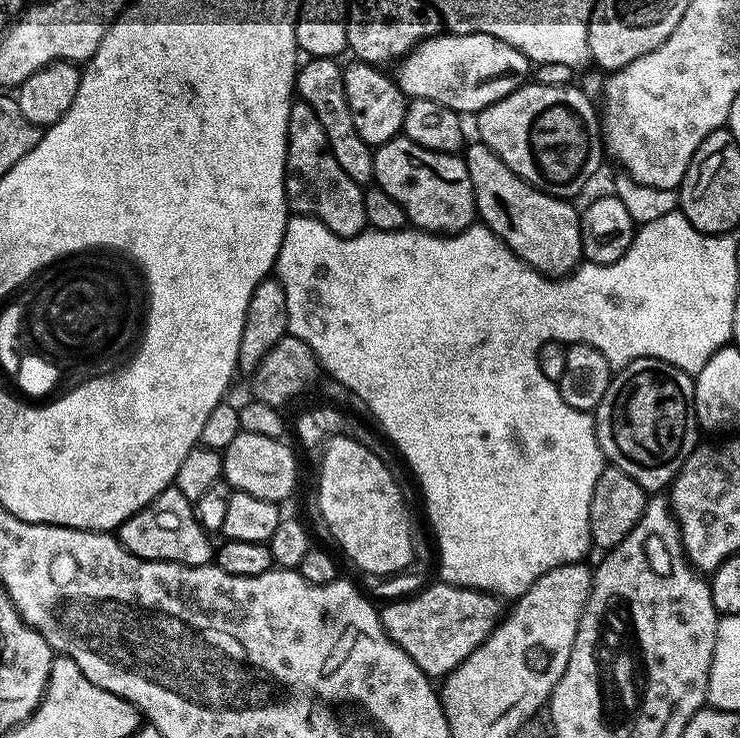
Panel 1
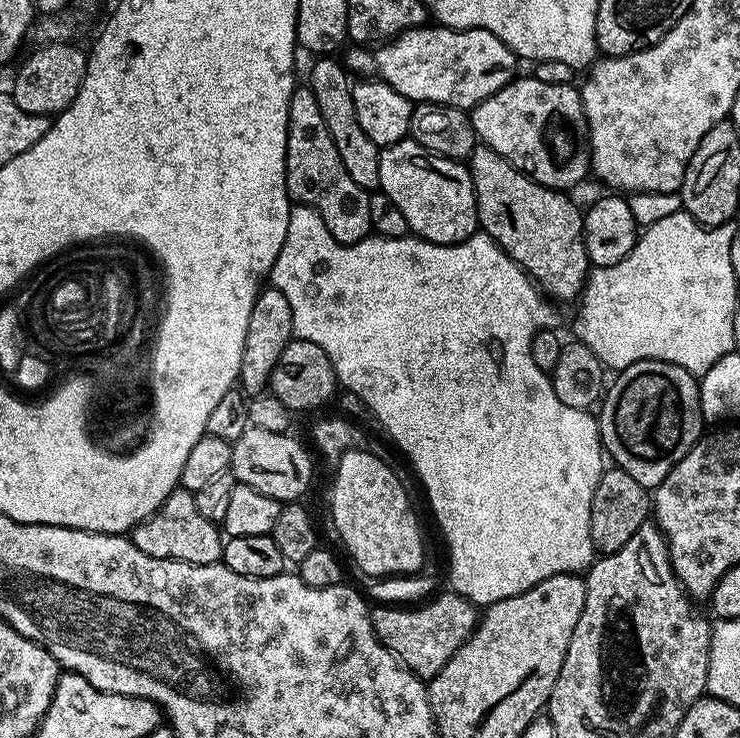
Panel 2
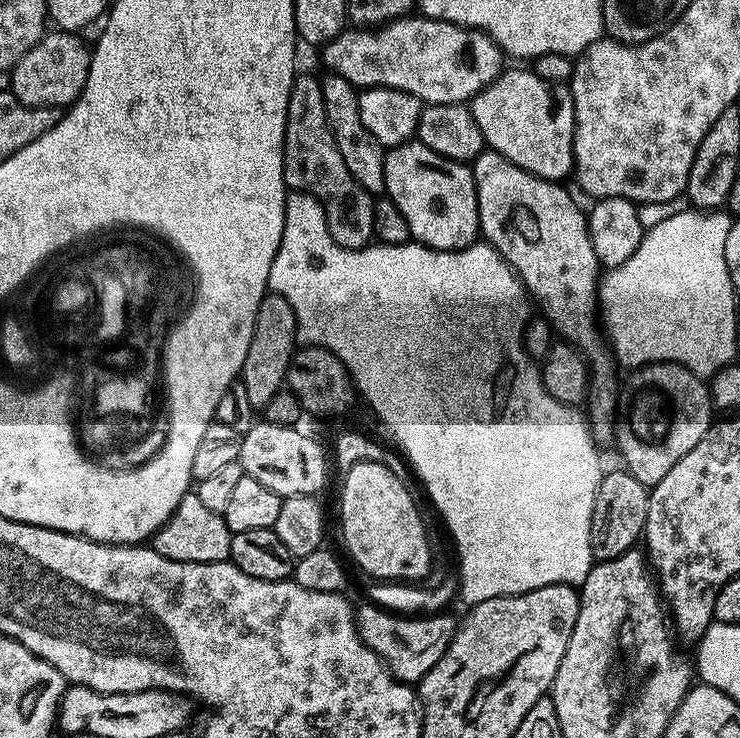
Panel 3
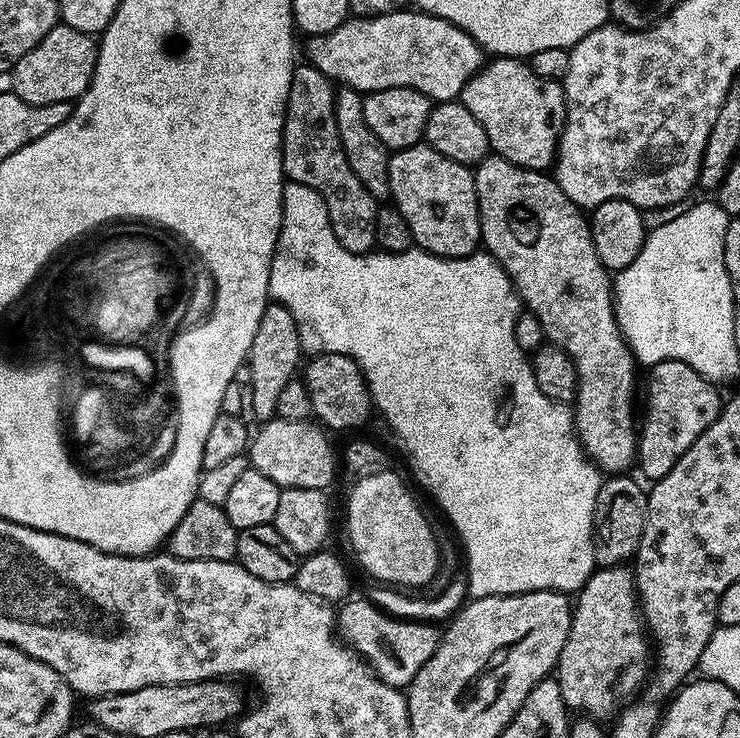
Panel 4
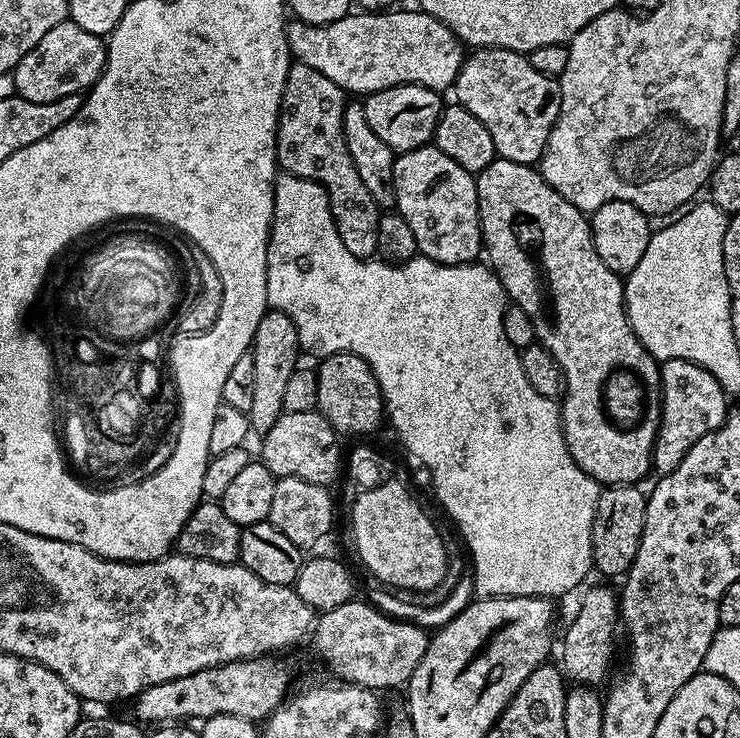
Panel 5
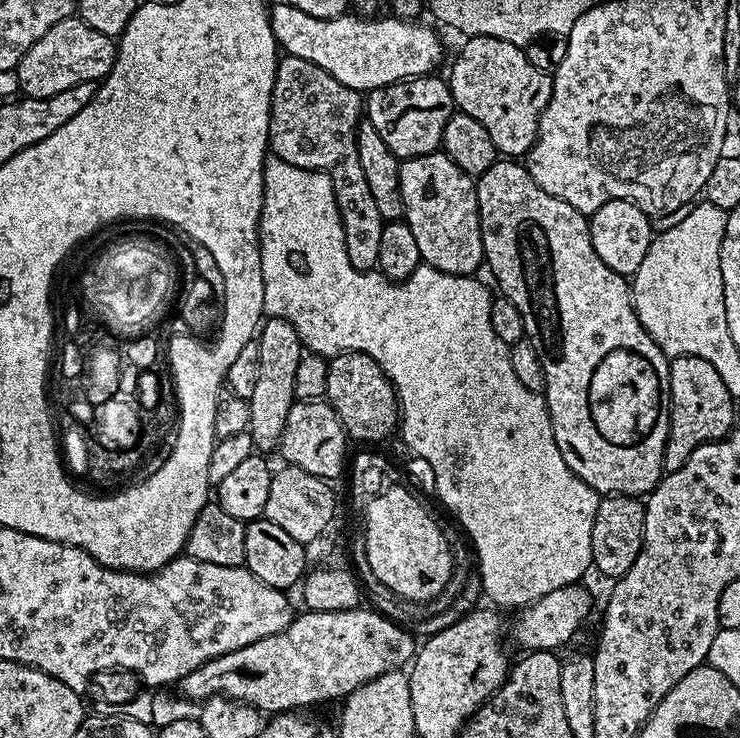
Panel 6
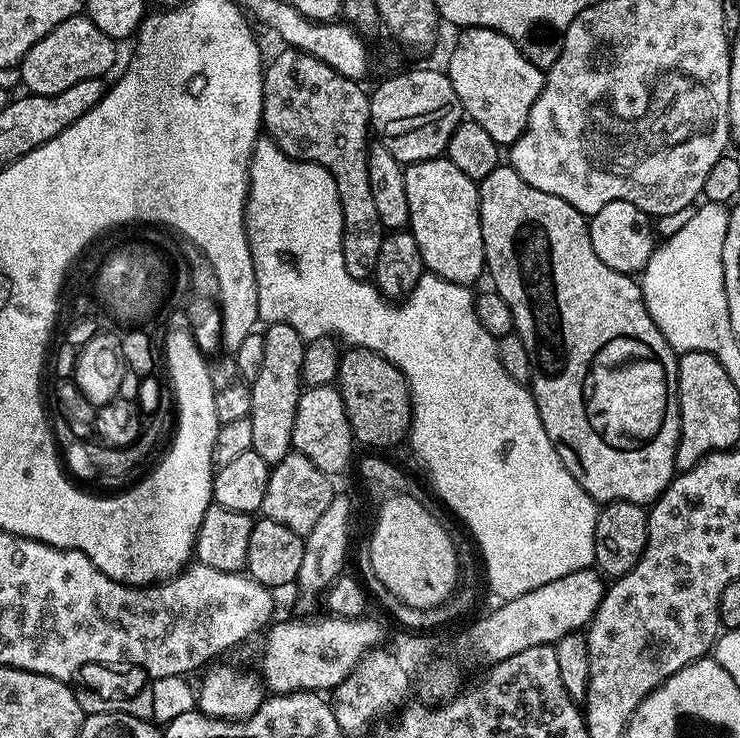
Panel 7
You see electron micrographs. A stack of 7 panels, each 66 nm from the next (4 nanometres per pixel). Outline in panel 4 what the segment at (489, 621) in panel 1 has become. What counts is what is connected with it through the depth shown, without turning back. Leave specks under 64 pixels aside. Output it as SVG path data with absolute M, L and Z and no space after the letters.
M352 598L339 605L338 632L344 643L372 667L377 678L401 690L407 689L418 670L422 670L422 666L434 658L434 650L438 650L442 635L435 623L389 616L368 598Z

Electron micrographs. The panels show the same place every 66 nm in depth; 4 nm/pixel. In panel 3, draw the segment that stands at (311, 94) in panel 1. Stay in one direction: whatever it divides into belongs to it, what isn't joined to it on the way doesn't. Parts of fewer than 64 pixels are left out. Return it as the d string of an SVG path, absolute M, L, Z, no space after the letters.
M331 74L325 77L320 80L320 85L322 86L322 100L326 102L326 118L338 142L338 151L346 162L346 170L354 174L354 182L358 182L362 190L373 194L383 193L386 182L386 166L384 165L386 149L378 142L378 138L374 138L374 134L370 134L370 130L366 130L366 125L362 122L360 92L356 85L346 82L346 78Z

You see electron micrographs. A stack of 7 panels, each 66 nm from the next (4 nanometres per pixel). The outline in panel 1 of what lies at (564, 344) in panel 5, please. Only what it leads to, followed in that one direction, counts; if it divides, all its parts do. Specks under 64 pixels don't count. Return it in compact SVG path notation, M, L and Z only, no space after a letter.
M479 142L471 144L463 149L462 159L470 174L476 214L484 227L519 260L537 268L545 276L559 278L573 272L584 254L580 212L572 205L575 203L527 184L521 176L511 172L506 162L494 154L494 150Z

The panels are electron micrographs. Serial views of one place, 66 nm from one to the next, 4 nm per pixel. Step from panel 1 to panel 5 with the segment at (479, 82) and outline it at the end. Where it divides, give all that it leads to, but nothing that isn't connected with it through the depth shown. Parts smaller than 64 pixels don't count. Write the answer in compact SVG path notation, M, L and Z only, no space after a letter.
M356 10L329 24L307 24L293 19L287 25L288 50L297 64L314 66L345 93L367 94L399 84L421 84L451 89L464 65L465 45L429 12Z

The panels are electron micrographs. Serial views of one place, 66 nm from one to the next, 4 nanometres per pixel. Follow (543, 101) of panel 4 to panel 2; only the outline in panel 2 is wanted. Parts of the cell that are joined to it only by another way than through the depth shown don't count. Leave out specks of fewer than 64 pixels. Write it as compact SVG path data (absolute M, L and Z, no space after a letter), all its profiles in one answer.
M532 74L523 76L471 109L479 143L494 149L534 182L547 188L572 190L568 188L582 183L590 172L588 123L579 87L538 82Z

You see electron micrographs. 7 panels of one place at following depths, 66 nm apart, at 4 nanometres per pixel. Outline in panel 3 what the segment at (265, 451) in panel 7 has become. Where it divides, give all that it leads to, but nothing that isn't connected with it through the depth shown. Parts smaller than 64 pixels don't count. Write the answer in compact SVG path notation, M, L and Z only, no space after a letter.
M269 291L258 306L258 314L254 318L254 330L250 338L250 346L246 350L244 365L240 368L239 383L246 386L246 398L250 398L253 410L262 410L274 394L278 394L286 384L288 364L292 354L298 347L294 306L286 302L278 293Z

